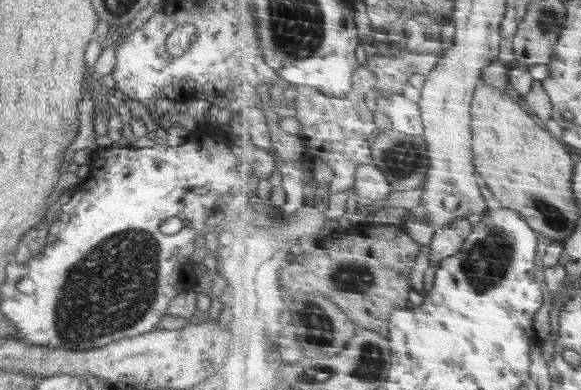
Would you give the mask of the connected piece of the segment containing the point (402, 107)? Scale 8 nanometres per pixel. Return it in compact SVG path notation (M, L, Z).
M381 94L377 98L377 105L390 118L393 129L411 135L425 134L425 123L419 103L402 94L393 94L391 97Z

